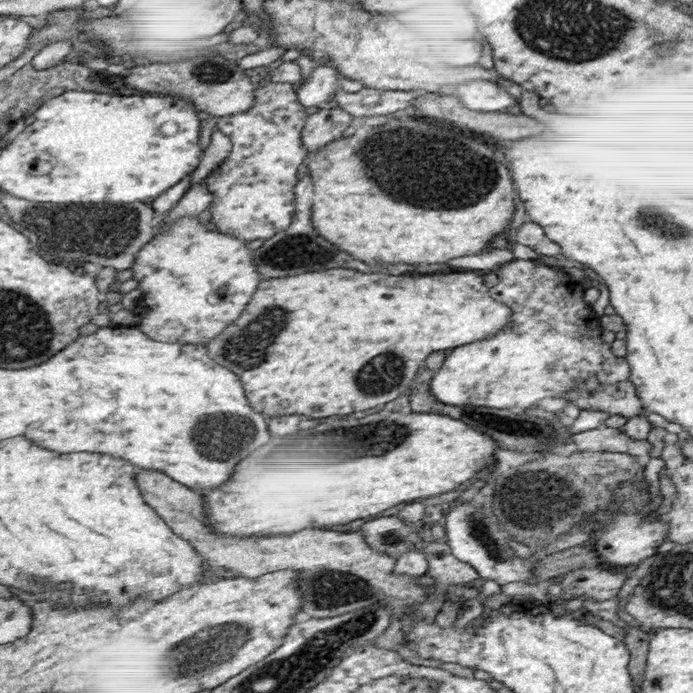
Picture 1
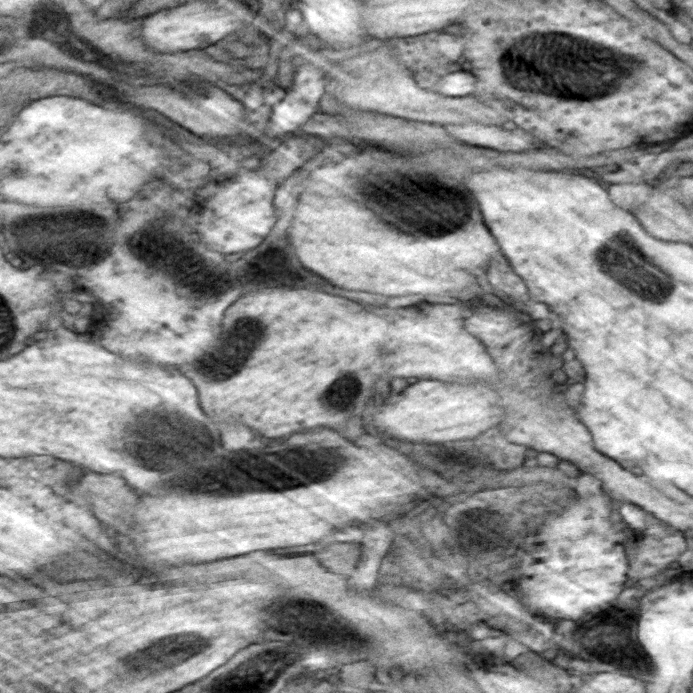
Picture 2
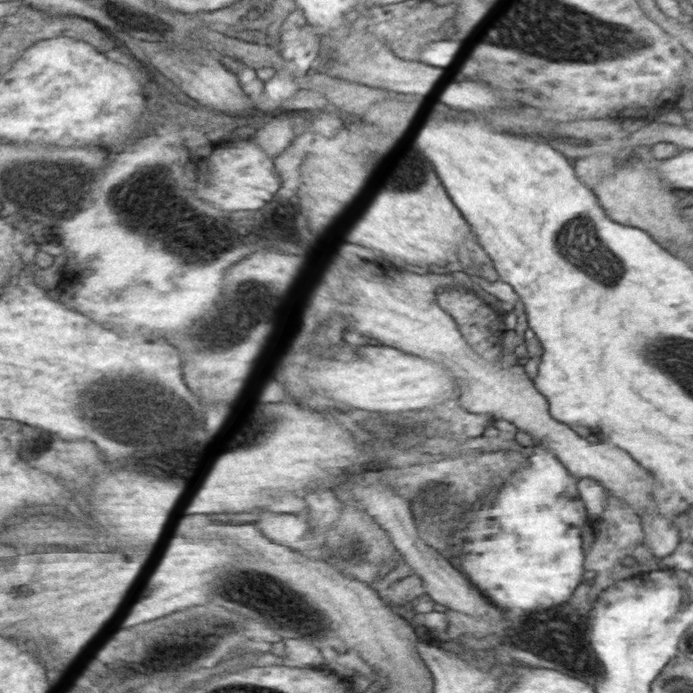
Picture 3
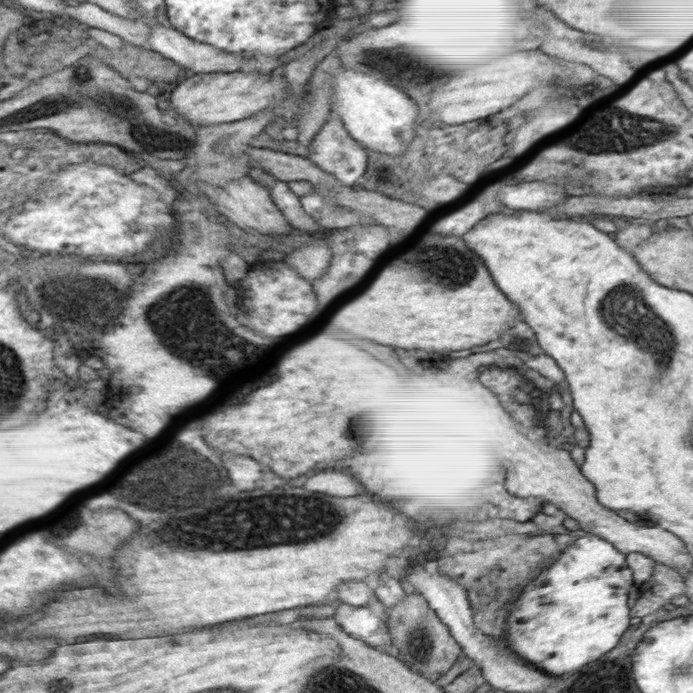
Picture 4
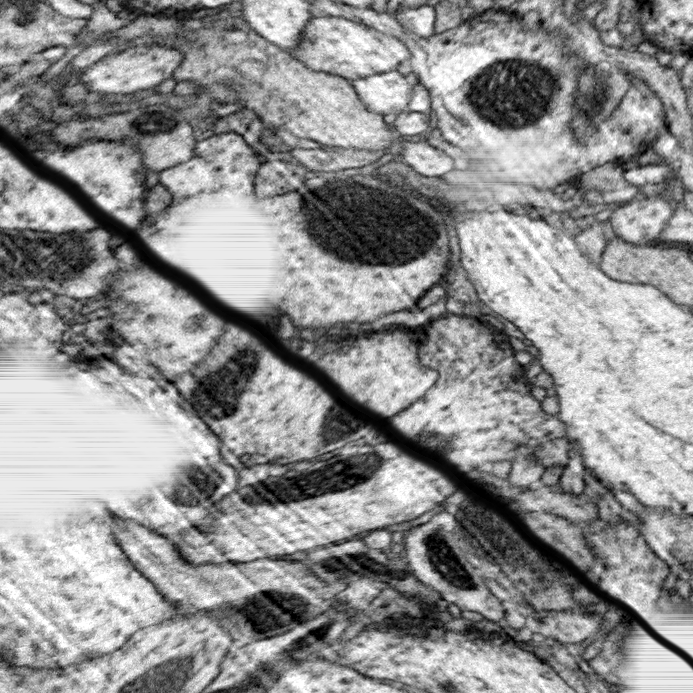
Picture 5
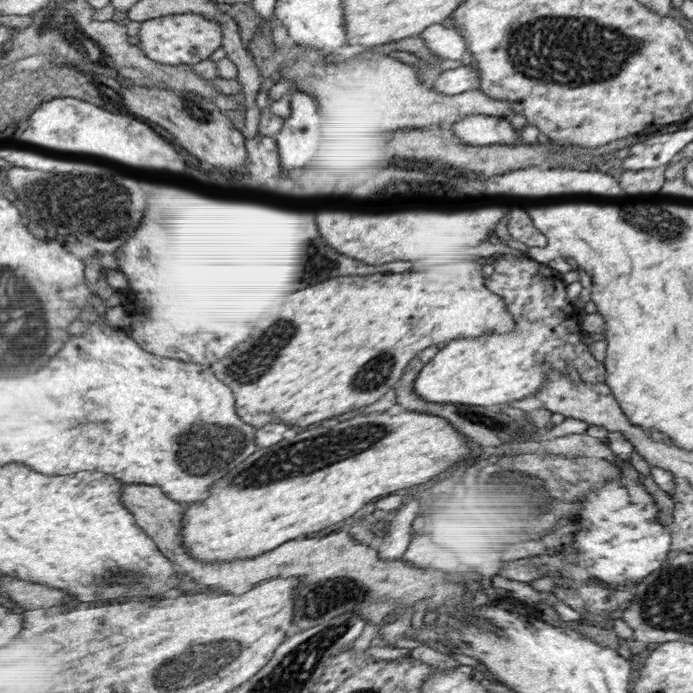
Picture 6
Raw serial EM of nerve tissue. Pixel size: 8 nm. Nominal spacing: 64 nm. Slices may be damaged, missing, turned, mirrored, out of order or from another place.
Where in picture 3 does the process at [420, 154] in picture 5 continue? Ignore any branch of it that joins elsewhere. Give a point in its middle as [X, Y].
[472, 95]

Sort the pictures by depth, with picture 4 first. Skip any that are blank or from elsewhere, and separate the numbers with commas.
4, 3, 2, 6, 1, 5

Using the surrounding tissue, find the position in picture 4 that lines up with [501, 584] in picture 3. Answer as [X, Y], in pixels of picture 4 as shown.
[554, 652]

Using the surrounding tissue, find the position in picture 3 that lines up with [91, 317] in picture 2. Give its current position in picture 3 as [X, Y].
[63, 273]

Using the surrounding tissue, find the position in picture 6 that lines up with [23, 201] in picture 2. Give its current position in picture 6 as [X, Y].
[42, 166]

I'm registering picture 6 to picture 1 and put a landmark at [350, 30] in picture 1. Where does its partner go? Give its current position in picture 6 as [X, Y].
[326, 70]

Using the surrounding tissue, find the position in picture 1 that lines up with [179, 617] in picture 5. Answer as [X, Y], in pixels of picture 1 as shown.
[230, 584]

